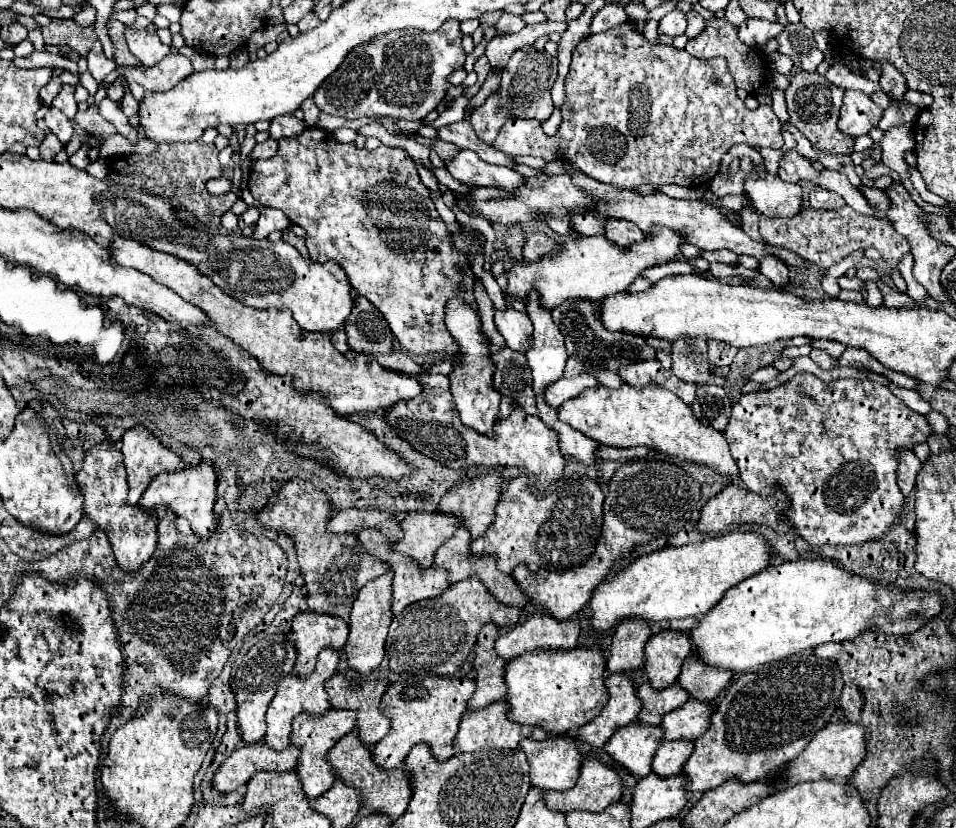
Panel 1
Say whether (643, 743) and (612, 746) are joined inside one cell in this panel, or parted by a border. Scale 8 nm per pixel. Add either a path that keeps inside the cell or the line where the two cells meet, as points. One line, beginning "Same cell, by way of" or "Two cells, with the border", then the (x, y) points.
Same cell, by way of (625, 755)

